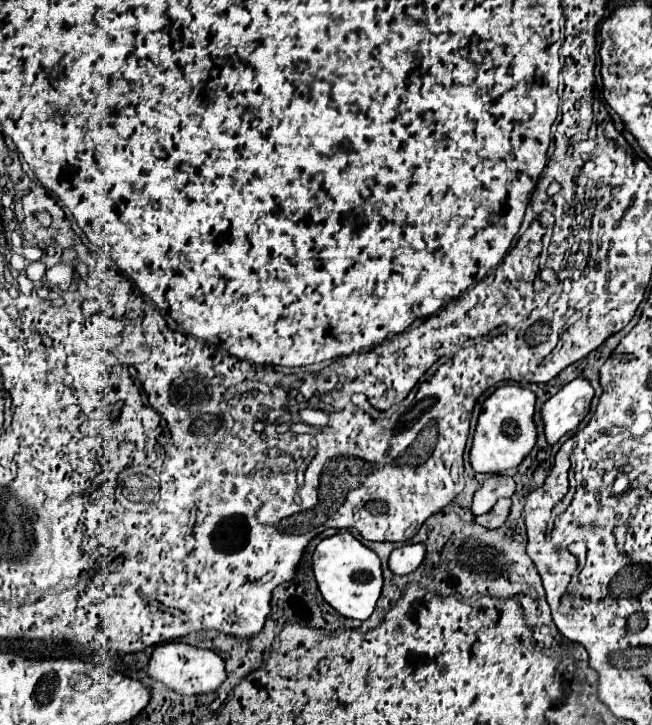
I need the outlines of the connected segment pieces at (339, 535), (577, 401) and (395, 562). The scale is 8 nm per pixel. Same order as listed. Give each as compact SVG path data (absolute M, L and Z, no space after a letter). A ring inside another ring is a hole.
M337 531L315 547L311 567L325 603L329 603L341 617L359 621L371 617L383 587L381 561L371 549L361 545L349 531Z
M583 377L567 383L541 407L541 419L545 425L545 439L555 445L565 433L577 429L577 425L589 413L589 405L595 391Z
M413 543L413 545L403 545L391 551L389 555L389 569L393 575L407 575L415 571L421 561L425 559L425 545Z

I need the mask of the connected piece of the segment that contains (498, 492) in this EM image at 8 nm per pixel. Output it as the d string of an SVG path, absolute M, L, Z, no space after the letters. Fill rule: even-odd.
M491 475L475 491L471 513L473 515L483 515L497 503L497 499L511 497L513 493L515 493L515 481L511 477L507 477L507 475Z

